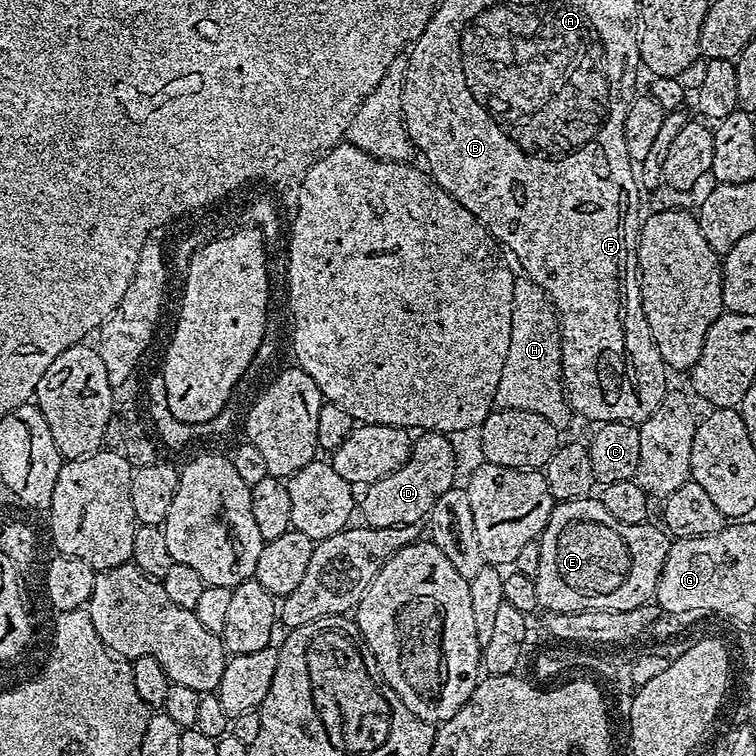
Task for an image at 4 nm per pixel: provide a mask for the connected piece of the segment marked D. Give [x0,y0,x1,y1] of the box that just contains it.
[358,444,457,528]

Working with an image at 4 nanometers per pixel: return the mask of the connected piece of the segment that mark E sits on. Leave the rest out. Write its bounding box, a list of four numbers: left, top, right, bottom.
[534,498,670,612]

